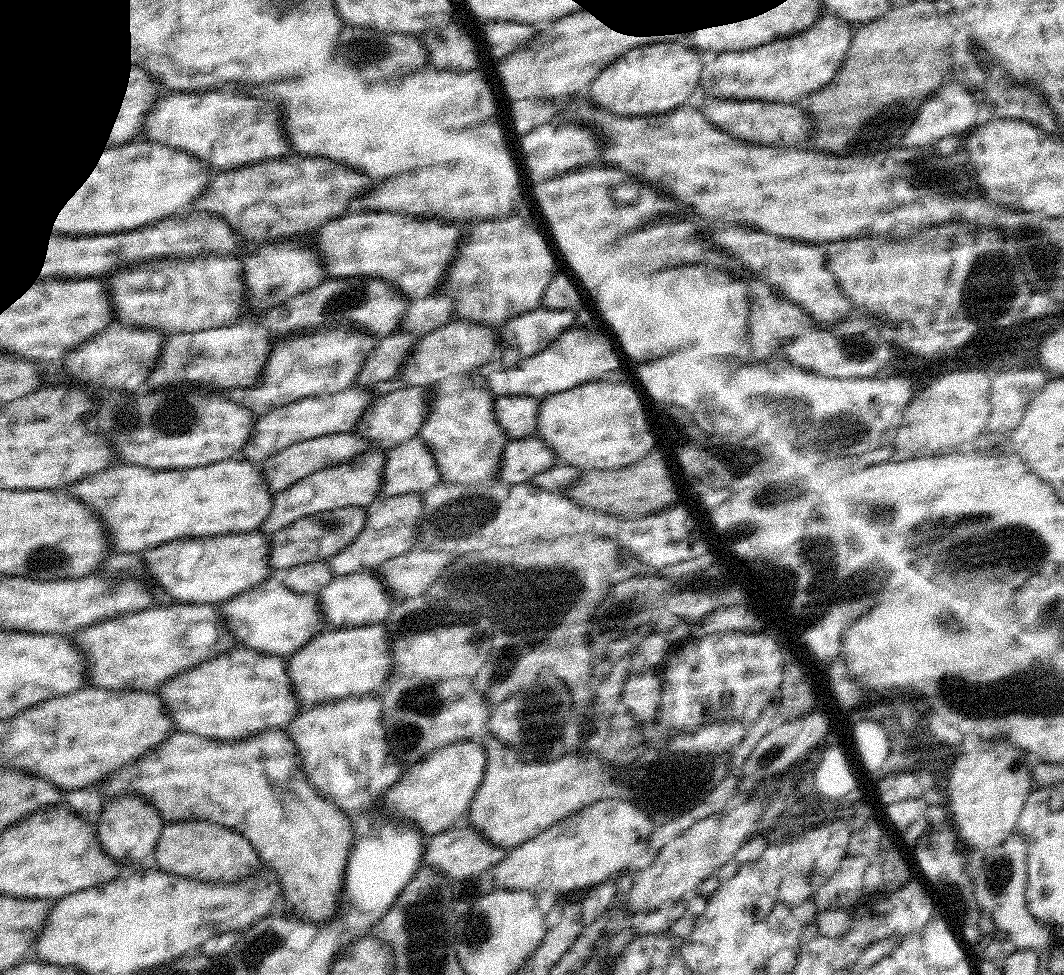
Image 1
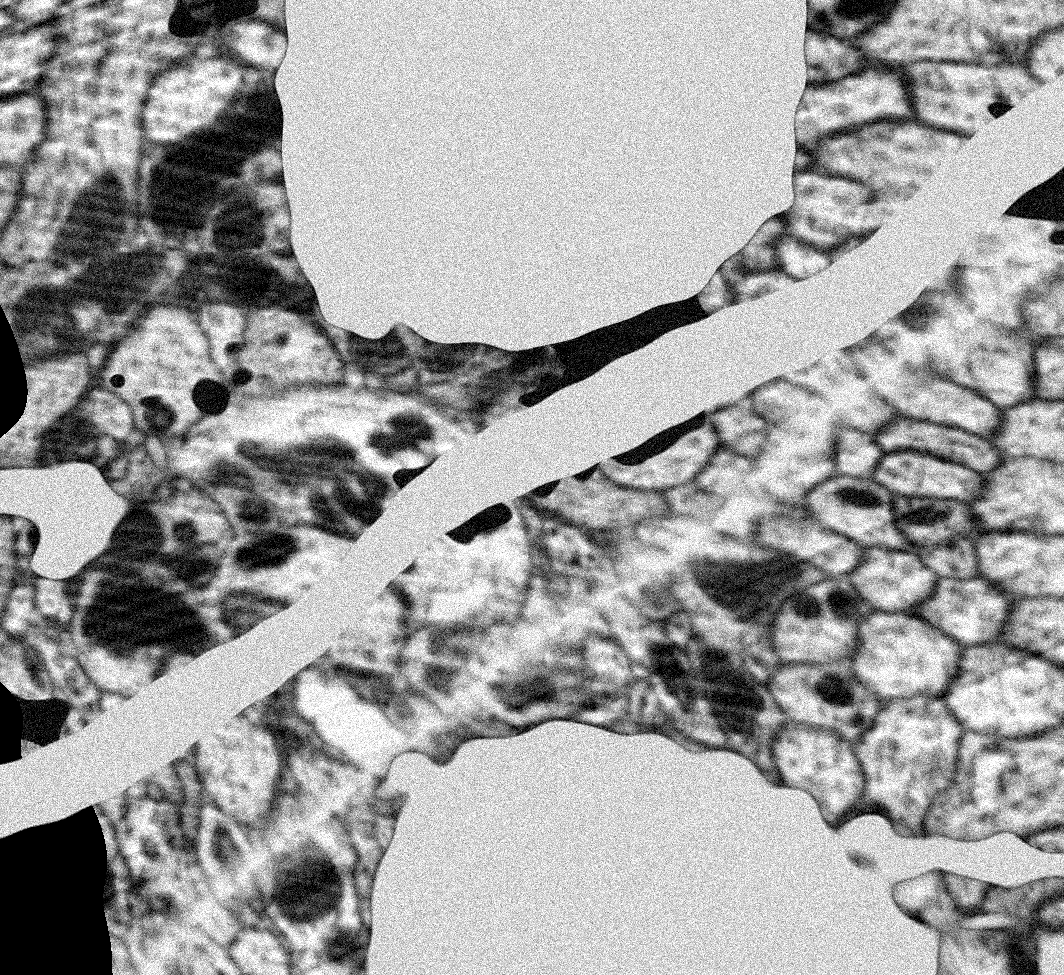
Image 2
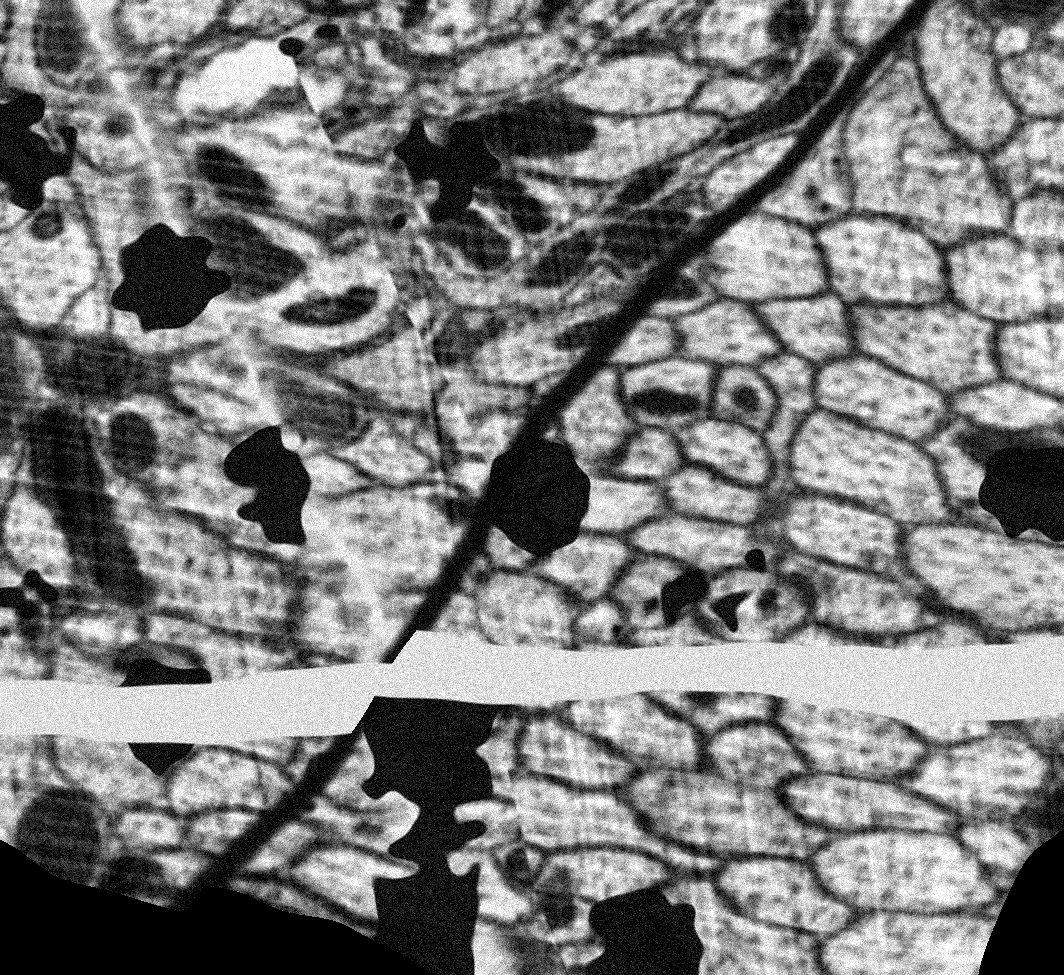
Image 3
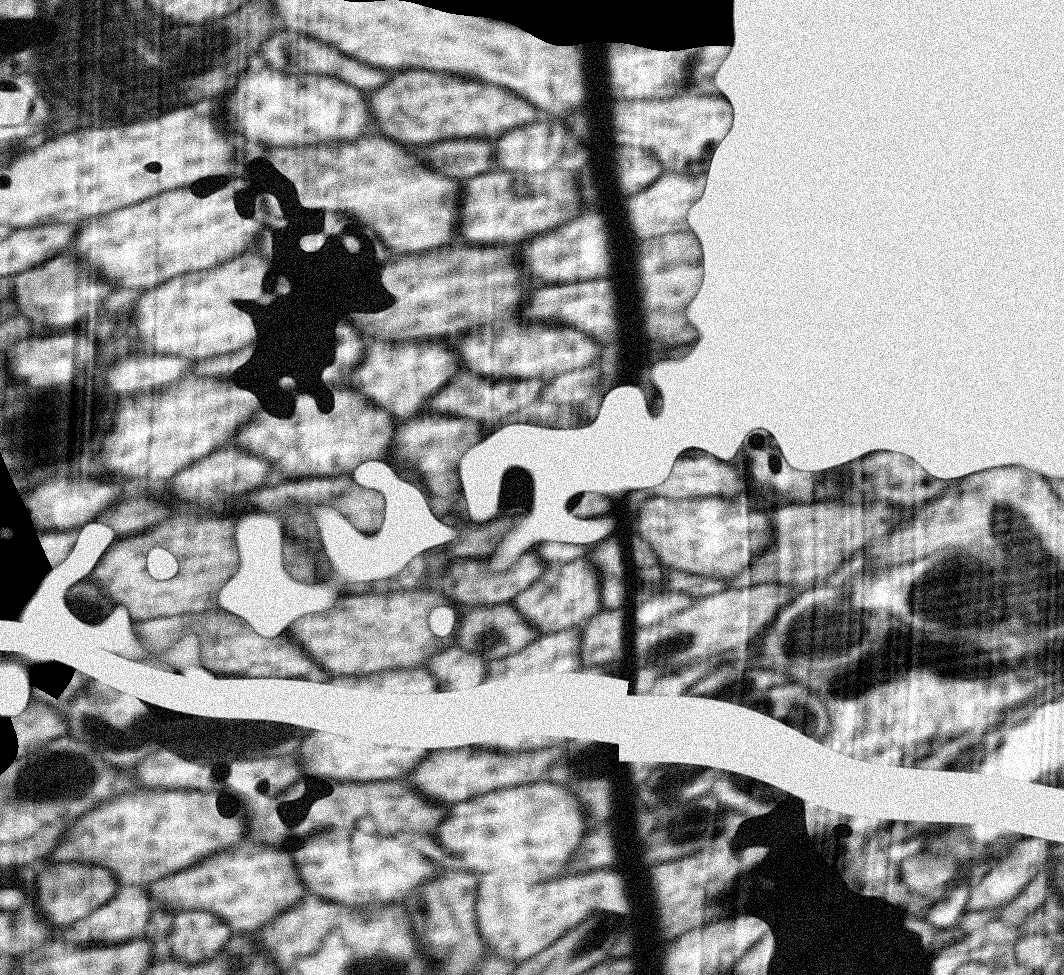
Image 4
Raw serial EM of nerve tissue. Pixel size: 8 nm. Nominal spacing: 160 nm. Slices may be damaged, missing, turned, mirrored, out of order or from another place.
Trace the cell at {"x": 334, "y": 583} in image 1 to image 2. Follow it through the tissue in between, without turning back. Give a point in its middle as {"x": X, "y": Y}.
{"x": 895, "y": 580}

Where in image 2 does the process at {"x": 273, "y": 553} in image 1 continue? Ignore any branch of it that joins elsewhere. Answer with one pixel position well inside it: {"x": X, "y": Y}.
{"x": 928, "y": 521}

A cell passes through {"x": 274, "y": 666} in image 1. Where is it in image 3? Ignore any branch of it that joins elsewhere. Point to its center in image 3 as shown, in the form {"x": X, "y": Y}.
{"x": 872, "y": 259}

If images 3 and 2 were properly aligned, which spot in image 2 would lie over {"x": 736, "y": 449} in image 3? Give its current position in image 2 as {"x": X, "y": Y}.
{"x": 904, "y": 473}

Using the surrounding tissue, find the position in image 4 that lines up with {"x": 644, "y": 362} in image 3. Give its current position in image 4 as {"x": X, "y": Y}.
{"x": 563, "y": 625}

